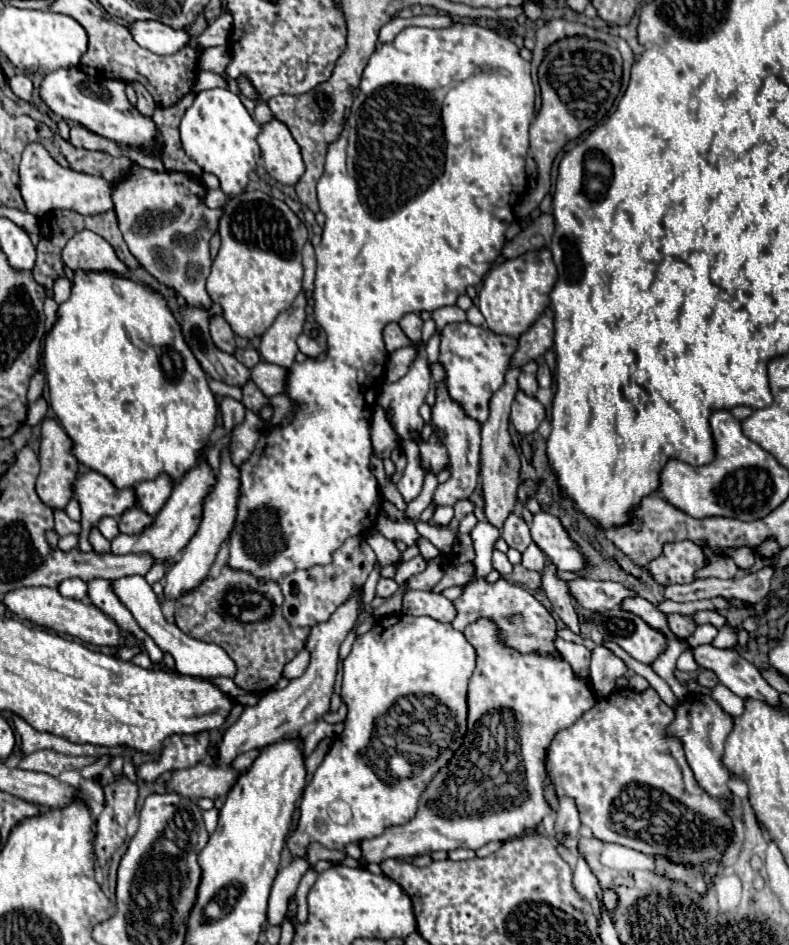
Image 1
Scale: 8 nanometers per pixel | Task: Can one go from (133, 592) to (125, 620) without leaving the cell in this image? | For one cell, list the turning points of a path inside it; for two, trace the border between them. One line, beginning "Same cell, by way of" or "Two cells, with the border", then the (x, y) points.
Two cells, with the border (110, 580), (111, 589), (118, 597), (118, 600), (132, 613), (138, 626), (154, 640), (158, 648), (165, 655)

